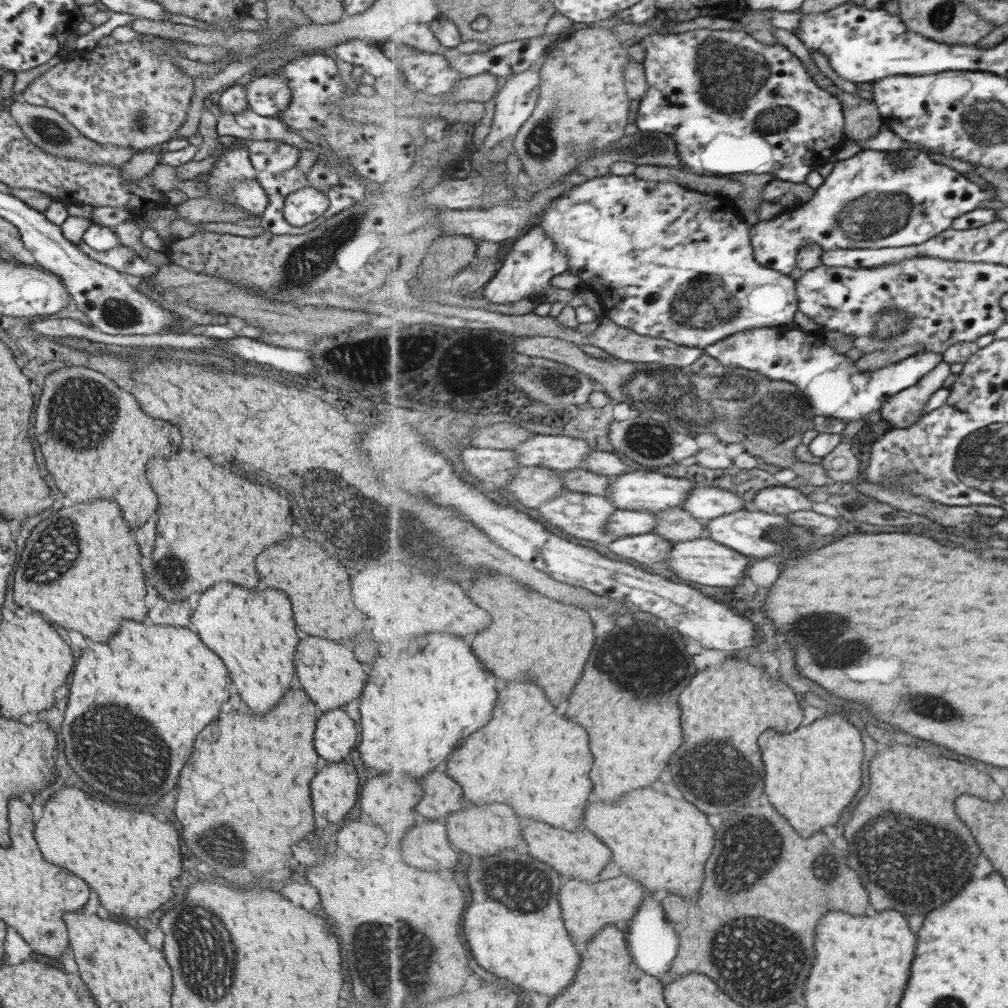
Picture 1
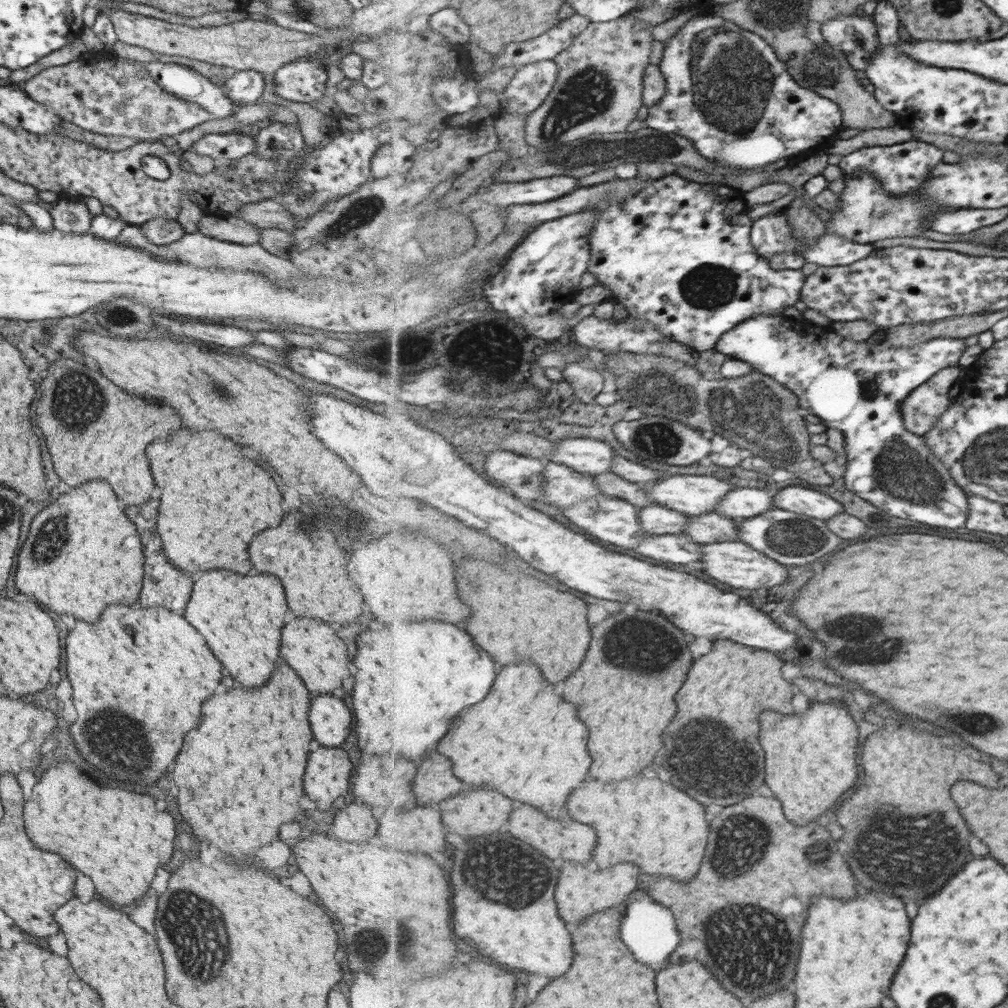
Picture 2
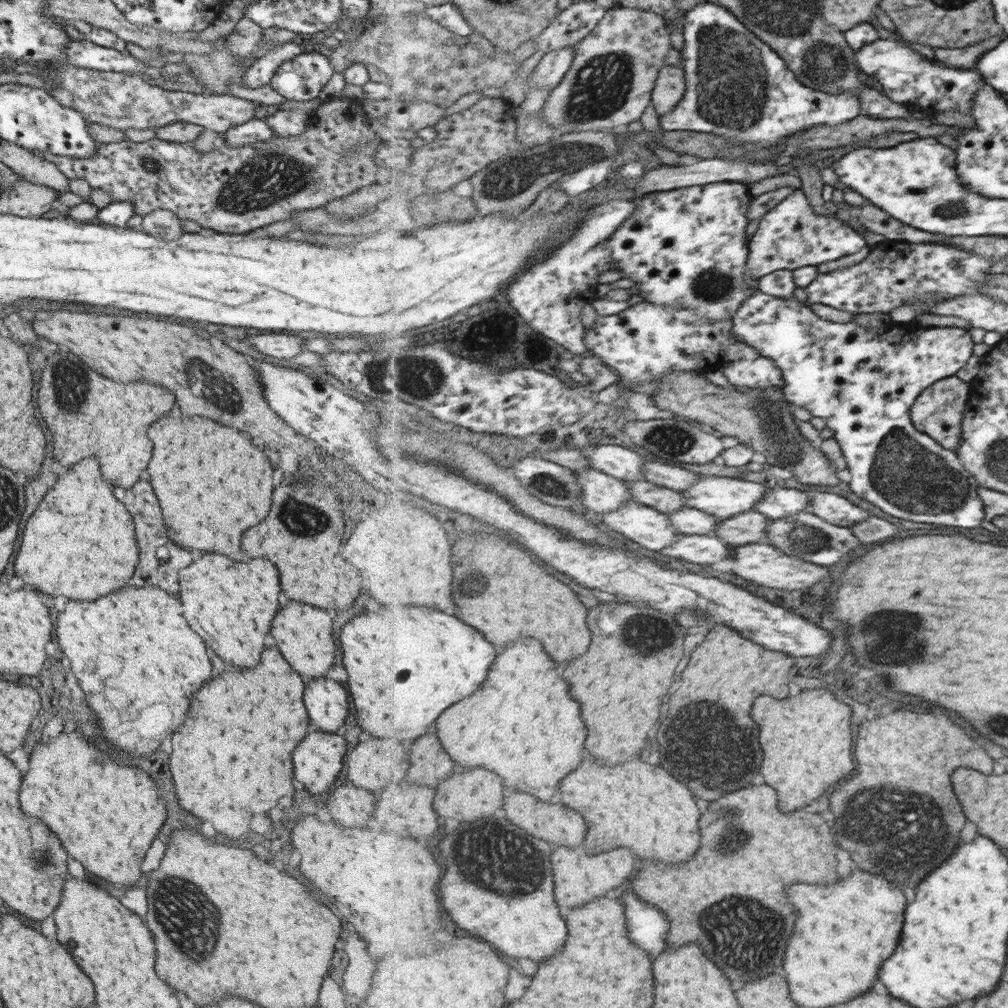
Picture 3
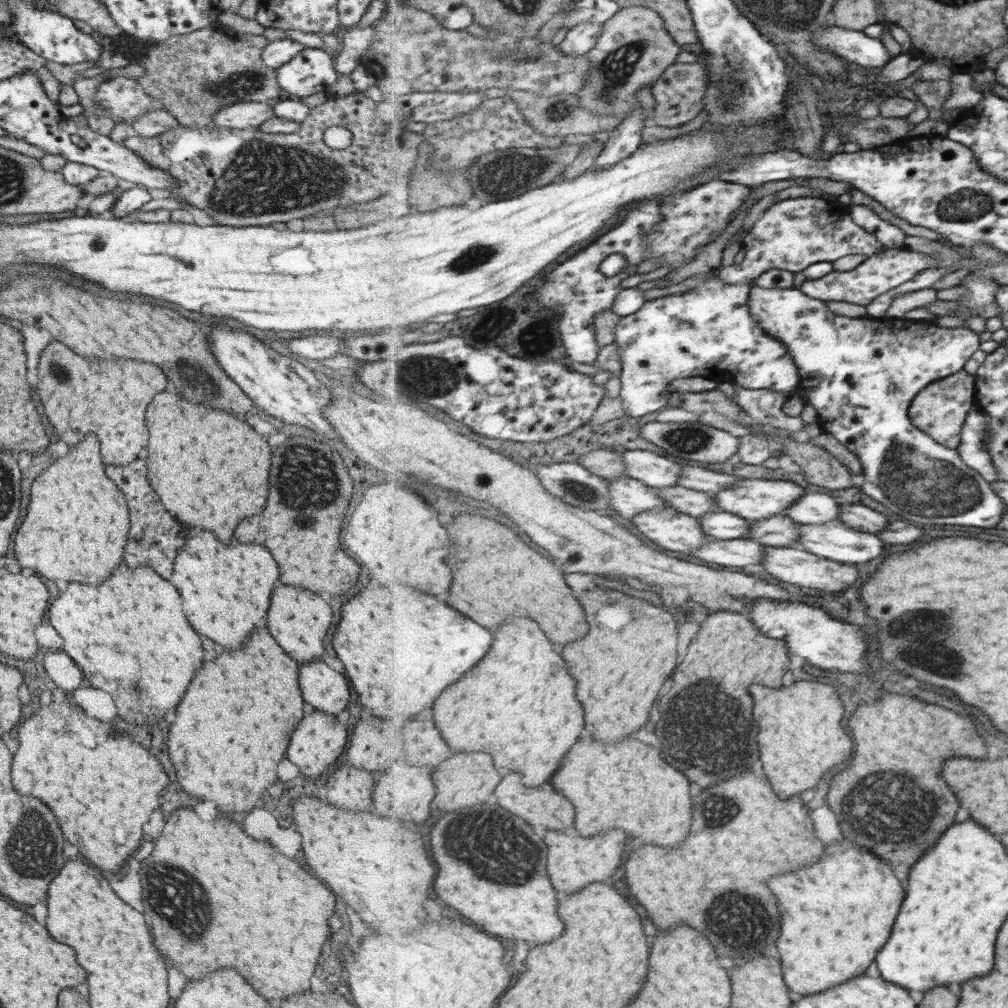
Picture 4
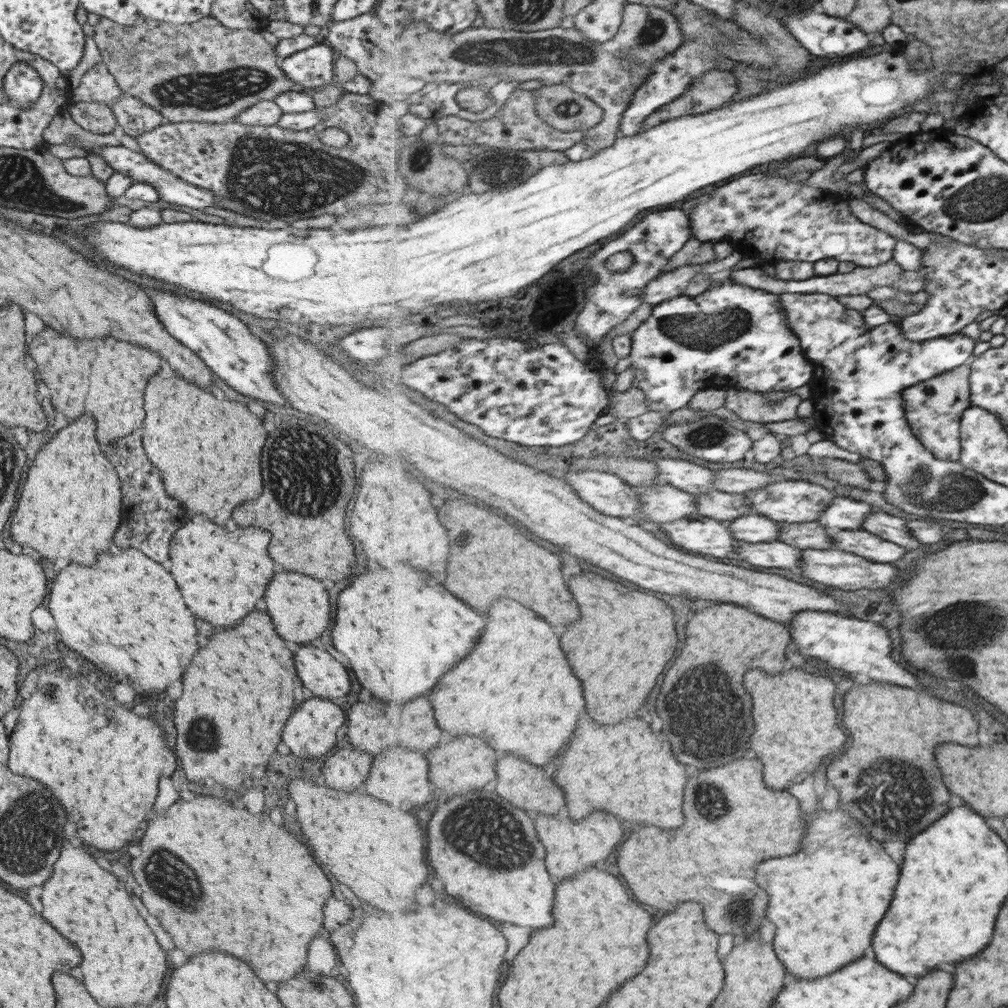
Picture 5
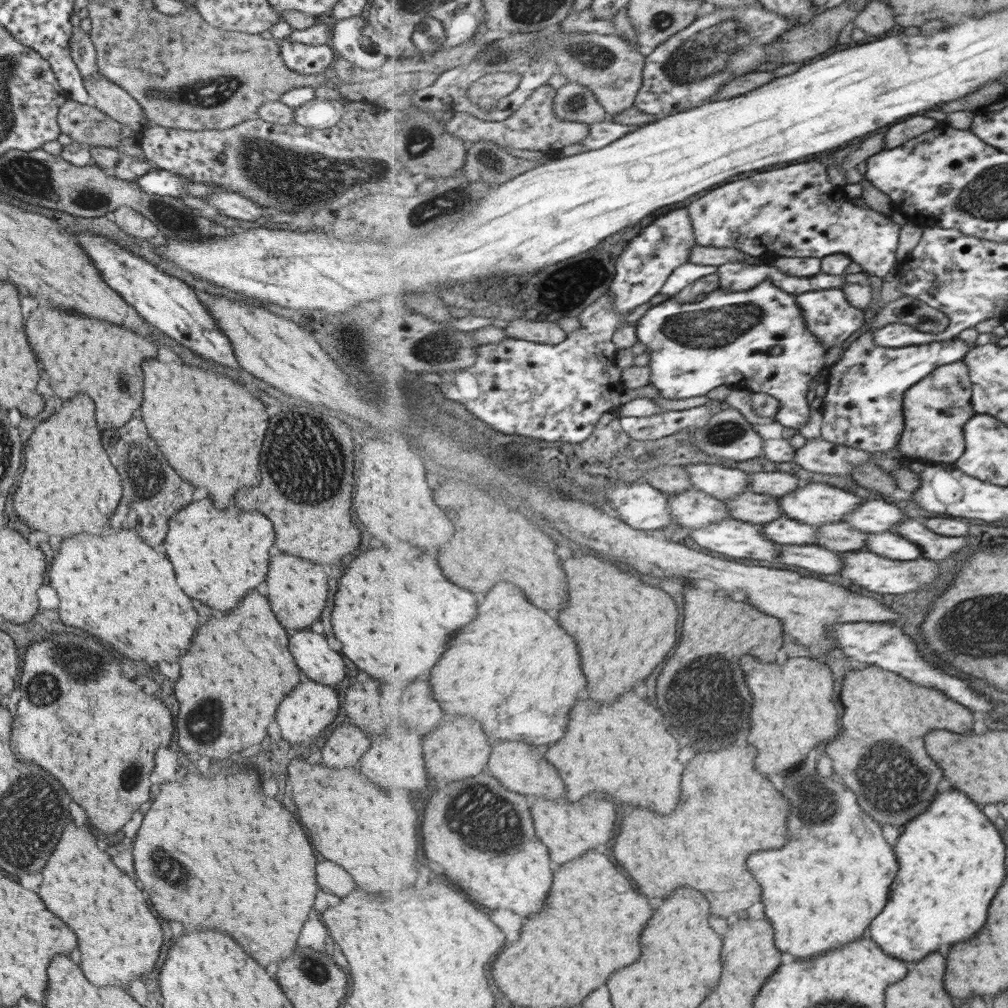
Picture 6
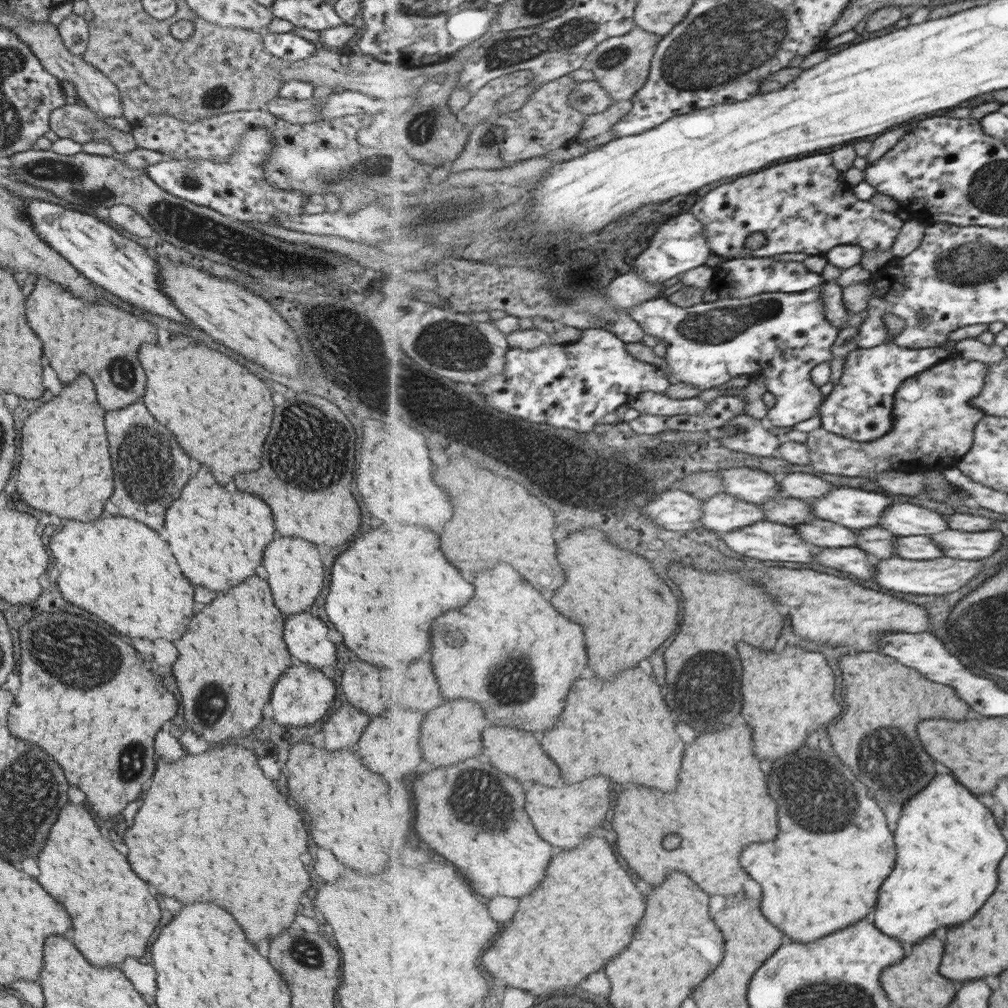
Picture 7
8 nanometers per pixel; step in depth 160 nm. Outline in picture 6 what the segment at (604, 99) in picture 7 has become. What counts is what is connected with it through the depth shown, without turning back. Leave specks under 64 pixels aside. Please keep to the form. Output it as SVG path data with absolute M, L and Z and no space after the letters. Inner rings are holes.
M578 82L567 83L560 87L557 93L557 102L553 106L553 110L557 111L557 117L565 121L573 121L573 123L595 124L604 122L609 119L605 108L597 101L597 96L591 89L579 84Z

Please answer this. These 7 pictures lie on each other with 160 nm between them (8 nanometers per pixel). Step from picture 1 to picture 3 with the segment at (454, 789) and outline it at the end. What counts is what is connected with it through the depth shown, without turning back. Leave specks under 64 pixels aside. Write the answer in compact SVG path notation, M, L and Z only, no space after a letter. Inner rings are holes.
M425 734L425 738L419 738L417 742L411 742L413 746L409 746L411 750L411 762L413 766L409 769L405 778L409 784L425 784L425 786L439 786L447 776L451 776L451 772L455 770L455 762L453 758L445 752L445 748L441 746L437 734Z

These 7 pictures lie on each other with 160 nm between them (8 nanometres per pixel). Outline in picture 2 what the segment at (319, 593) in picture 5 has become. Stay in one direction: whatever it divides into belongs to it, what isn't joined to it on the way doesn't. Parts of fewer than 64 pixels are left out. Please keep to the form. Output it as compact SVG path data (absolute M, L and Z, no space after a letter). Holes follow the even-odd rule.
M293 618L289 624L283 626L281 640L283 642L279 650L283 660L297 672L309 692L333 692L335 688L341 688L343 676L349 676L345 644L329 630L329 626L311 618Z

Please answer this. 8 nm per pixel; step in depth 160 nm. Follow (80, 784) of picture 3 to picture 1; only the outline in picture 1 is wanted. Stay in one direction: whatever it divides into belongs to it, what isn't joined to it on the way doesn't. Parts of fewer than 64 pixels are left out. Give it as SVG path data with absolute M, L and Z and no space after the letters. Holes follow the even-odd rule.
M71 786L47 800L43 816L35 822L33 839L47 862L87 882L109 914L149 916L171 900L171 880L181 874L179 842L171 824L161 824L145 812L125 812L101 804Z

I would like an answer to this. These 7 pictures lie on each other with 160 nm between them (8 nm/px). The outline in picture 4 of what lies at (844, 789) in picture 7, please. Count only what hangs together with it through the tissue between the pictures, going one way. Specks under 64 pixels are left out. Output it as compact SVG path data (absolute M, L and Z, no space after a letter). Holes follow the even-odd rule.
M851 842L834 843L825 849L824 856L813 866L802 866L799 872L783 874L769 882L781 902L781 914L785 918L785 930L781 930L777 942L785 966L784 979L790 990L801 996L819 994L865 974L887 944L905 900L905 888L899 878L891 874L893 868L861 846Z

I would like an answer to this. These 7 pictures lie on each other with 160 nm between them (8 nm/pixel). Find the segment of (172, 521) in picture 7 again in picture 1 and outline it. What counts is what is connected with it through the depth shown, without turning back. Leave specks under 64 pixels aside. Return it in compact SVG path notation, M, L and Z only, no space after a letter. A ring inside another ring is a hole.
M217 584L201 594L197 610L191 614L189 622L195 628L199 640L223 660L239 698L245 702L245 706L249 706L251 712L265 714L283 698L293 680L293 654L299 638L295 636L293 628L291 604L285 598L285 594L281 594L281 590L251 592L233 584Z

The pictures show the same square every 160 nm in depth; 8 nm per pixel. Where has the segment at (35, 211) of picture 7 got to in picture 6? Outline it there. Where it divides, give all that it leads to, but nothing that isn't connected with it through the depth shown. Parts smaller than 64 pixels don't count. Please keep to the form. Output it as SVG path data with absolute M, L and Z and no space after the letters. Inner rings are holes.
M81 233L79 235L73 234L78 240L82 251L91 259L91 262L96 266L99 274L104 278L104 281L112 288L117 294L123 297L123 300L130 304L143 320L146 320L151 326L154 326L161 333L164 333L177 343L180 342L181 346L188 348L191 352L198 354L203 360L213 362L213 364L221 364L231 369L239 369L238 362L233 354L232 344L221 332L218 327L217 321L212 317L212 314L207 310L207 307L200 301L200 296L197 292L191 292L189 286L175 277L171 277L163 273L161 269L147 263L145 259L129 253L123 247L111 243L101 235L89 235Z

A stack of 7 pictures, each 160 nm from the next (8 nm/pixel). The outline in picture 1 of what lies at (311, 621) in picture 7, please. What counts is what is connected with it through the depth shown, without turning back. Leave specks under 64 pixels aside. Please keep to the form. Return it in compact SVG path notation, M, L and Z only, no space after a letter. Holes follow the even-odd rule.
M327 710L319 716L313 734L313 746L323 760L341 762L352 750L351 746L356 745L357 733L353 722L343 710Z

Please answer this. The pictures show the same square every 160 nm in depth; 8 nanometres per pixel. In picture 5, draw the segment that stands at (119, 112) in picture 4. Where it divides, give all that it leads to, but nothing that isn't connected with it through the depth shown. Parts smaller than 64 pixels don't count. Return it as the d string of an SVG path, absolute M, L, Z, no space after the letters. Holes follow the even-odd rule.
M98 62L81 77L79 87L72 90L71 98L73 102L103 103L110 108L121 94L112 74L102 62Z

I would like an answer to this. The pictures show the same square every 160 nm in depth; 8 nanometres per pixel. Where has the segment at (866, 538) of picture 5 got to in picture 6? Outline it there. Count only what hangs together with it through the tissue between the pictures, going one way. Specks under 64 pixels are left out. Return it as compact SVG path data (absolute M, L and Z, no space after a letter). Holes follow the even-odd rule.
M891 531L869 533L866 548L879 556L901 561L917 560L923 556L922 548L918 544Z

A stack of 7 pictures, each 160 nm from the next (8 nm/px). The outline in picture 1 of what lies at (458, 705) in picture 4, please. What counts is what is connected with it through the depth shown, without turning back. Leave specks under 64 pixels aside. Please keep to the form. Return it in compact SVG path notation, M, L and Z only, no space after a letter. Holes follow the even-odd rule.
M507 684L507 688L501 692L501 700L503 704L497 706L497 718L493 718L493 722L489 722L481 734L473 734L473 738L469 738L469 742L457 750L457 758L447 764L449 776L463 787L467 802L503 802L515 808L515 812L521 816L535 818L565 830L577 830L583 824L587 800L593 790L589 776L595 758L589 748L587 730L557 714L557 708L537 684Z

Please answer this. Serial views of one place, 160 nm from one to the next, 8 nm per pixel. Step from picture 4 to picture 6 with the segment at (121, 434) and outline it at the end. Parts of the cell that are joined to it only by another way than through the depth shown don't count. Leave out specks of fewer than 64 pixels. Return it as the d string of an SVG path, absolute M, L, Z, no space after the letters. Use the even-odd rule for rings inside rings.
M39 306L31 312L25 322L25 334L37 360L53 378L49 386L55 396L67 400L79 392L87 394L95 402L99 430L117 428L131 420L131 414L141 404L141 360L156 354L157 345L149 337L77 314L61 314L49 306Z

